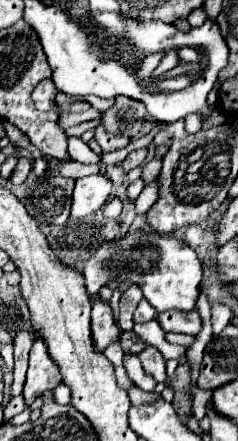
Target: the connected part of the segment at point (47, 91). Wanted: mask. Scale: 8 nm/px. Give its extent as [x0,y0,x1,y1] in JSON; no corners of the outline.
[34,79,60,113]

